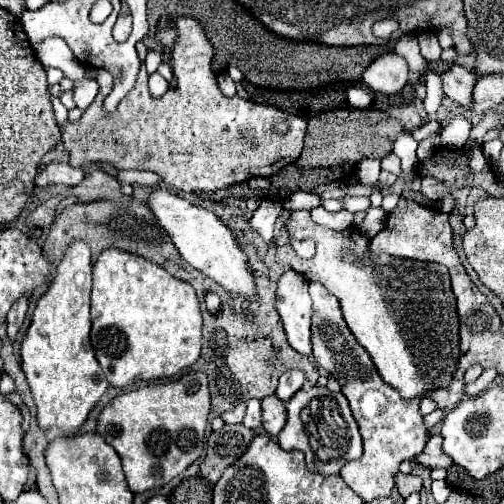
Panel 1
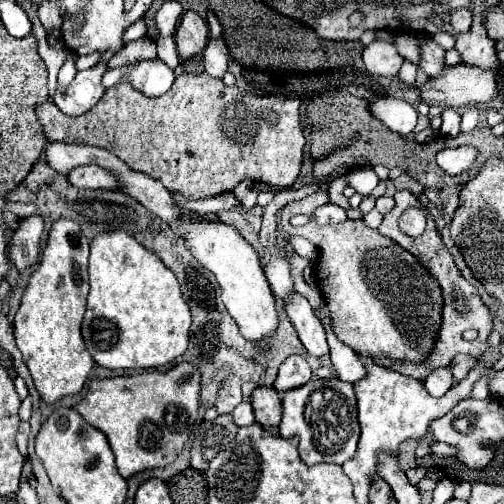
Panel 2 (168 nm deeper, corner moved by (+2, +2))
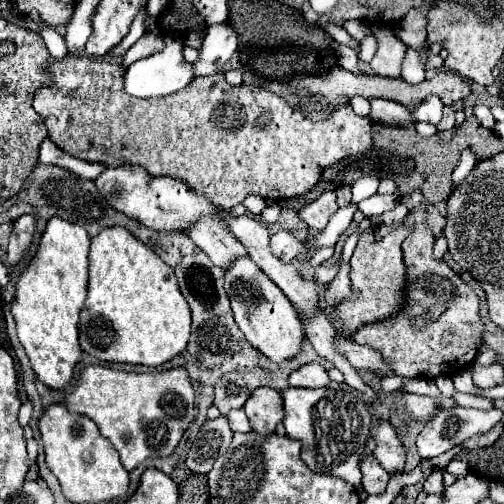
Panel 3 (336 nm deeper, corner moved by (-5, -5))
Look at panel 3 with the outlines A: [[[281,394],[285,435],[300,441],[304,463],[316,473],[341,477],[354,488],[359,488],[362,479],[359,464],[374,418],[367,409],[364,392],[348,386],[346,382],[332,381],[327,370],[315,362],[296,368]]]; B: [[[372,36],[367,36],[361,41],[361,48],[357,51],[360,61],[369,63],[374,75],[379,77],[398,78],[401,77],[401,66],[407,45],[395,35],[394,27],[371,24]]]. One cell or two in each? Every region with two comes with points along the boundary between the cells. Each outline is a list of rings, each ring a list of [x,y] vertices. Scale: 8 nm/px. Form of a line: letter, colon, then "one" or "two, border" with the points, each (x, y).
A: two, border (331, 380), (324, 386), (314, 388), (287, 386)
B: two, border (372, 36), (376, 40), (376, 50), (369, 63)

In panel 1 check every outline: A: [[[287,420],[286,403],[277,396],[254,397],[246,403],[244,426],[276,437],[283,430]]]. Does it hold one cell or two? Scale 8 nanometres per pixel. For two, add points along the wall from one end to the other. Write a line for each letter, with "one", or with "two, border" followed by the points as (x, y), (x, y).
A: two, border (261, 398), (261, 414), (262, 429)

